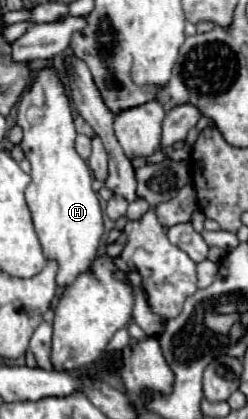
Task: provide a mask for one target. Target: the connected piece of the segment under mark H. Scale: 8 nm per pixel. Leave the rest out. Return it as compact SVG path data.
M38 70L32 86L22 94L18 106L18 126L24 130L20 148L32 164L32 182L26 188L26 202L44 256L58 264L56 284L68 288L82 272L90 272L98 258L104 236L104 216L98 194L92 190L88 164L74 150L74 120L70 100L64 94L58 72Z

